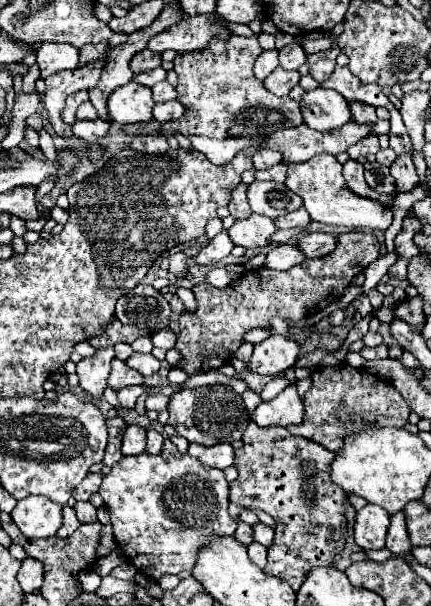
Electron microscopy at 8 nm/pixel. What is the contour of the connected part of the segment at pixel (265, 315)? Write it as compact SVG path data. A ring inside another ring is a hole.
M345 232L345 234L337 236L337 246L335 246L335 252L331 252L331 256L305 258L303 264L293 266L293 268L283 270L283 272L275 272L275 270L267 270L267 268L249 270L237 282L233 282L227 288L215 288L215 286L211 286L207 282L193 286L191 290L193 290L193 294L197 298L199 308L197 308L195 314L189 314L189 312L181 314L179 338L177 338L177 344L175 344L175 348L183 354L183 362L179 366L189 374L195 374L199 370L203 370L203 372L217 370L219 366L223 366L227 360L231 360L235 356L235 350L239 348L245 332L249 332L253 328L269 328L267 320L271 316L281 316L285 320L299 320L303 316L309 316L309 314L325 310L329 304L337 302L343 296L345 288L351 284L351 280L357 274L361 274L371 262L379 258L379 254L381 254L379 250L381 250L381 244L375 238L375 234L369 234L369 232Z

